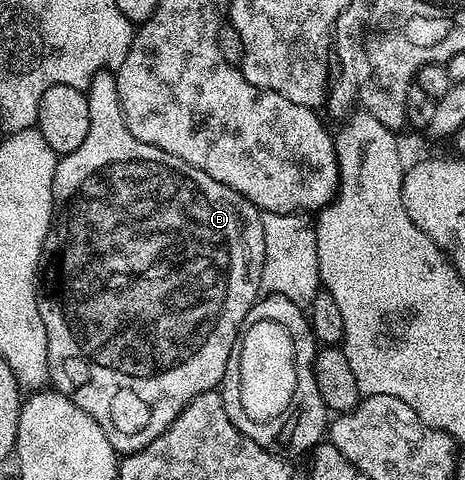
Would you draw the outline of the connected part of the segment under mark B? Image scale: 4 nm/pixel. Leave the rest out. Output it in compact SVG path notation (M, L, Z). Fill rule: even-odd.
M113 72L96 74L90 80L86 99L90 105L90 122L84 143L71 153L61 154L54 172L54 215L50 223L50 235L44 246L44 264L40 269L38 310L48 335L49 384L57 392L69 397L76 407L83 409L98 424L108 443L112 443L115 453L129 455L140 452L157 439L177 419L190 400L221 386L224 367L228 367L228 359L239 344L240 330L247 324L250 309L260 296L261 271L265 263L264 232L261 231L258 206L243 193L232 191L232 187L212 179L212 175L204 175L204 171L192 167L192 163L184 163L184 159L132 135L126 120L122 118L118 78Z

